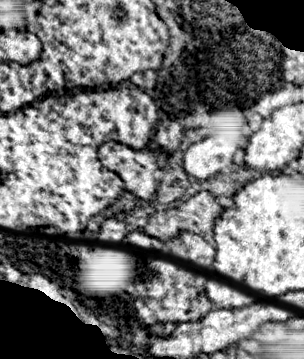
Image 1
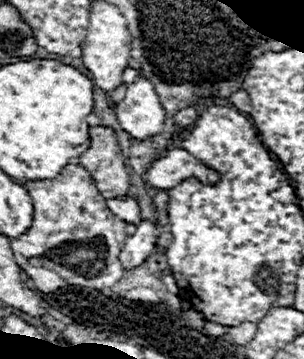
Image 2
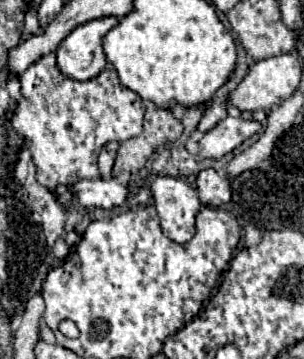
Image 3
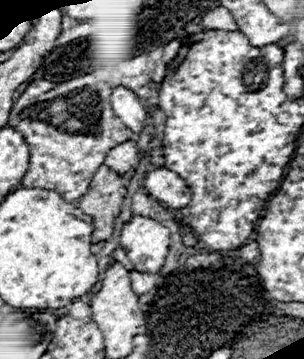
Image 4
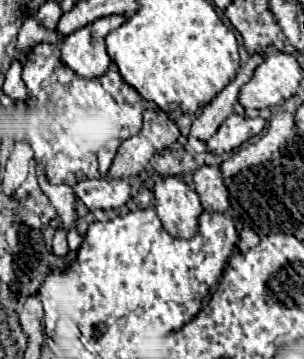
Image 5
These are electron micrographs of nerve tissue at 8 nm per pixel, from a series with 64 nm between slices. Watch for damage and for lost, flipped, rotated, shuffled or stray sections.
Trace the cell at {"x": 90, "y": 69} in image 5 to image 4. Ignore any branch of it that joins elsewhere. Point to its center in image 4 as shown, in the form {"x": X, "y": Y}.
{"x": 6, "y": 160}

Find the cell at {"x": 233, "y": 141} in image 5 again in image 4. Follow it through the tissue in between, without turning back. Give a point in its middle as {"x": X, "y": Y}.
{"x": 146, "y": 241}

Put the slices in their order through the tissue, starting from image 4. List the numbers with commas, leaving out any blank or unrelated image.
4, 2, 1, 3, 5

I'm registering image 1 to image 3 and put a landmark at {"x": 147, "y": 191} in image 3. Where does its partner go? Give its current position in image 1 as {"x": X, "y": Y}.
{"x": 133, "y": 197}

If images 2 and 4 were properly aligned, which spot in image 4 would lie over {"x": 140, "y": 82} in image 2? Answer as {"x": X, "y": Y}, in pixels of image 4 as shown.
{"x": 149, "y": 278}

